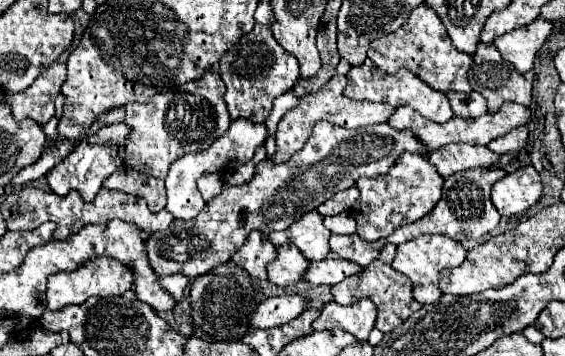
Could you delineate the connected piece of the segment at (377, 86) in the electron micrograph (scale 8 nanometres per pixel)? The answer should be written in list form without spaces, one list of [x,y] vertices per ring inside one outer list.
[[[369,58],[361,66],[353,66],[347,72],[347,88],[345,88],[345,94],[349,98],[353,98],[353,100],[387,102],[393,108],[409,104],[415,112],[423,114],[425,118],[429,118],[433,122],[447,122],[453,116],[453,112],[449,108],[449,100],[447,100],[445,94],[441,94],[437,90],[431,90],[425,82],[421,82],[413,72],[409,72],[405,68],[399,68],[395,74],[387,74],[381,68],[377,68]]]

